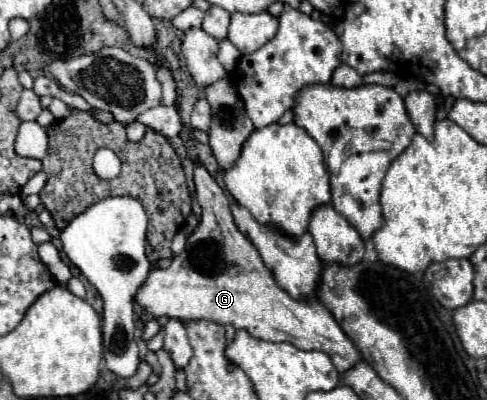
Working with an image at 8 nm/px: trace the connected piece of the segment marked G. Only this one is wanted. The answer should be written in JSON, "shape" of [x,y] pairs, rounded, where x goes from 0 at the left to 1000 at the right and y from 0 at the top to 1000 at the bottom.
{"shape":[[[411,403],[398,413],[398,458],[402,498],[415,518],[407,568],[386,588],[382,623],[353,648],[345,673],[312,673],[304,683],[275,753],[316,798],[366,798],[374,808],[419,798],[505,823],[530,848],[587,853],[624,878],[669,878],[706,943],[715,923],[743,903],[743,888],[694,818],[678,778],[649,743],[600,748],[563,708],[526,618],[485,573],[472,533],[472,488]]]}

